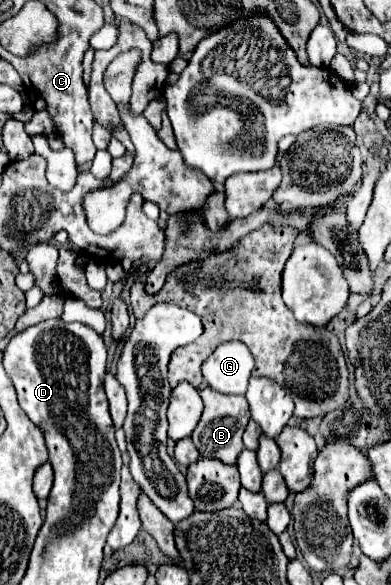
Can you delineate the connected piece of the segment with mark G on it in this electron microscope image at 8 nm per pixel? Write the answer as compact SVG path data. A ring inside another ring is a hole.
M224 342L202 364L202 374L222 394L244 394L252 368L254 358L242 342Z

